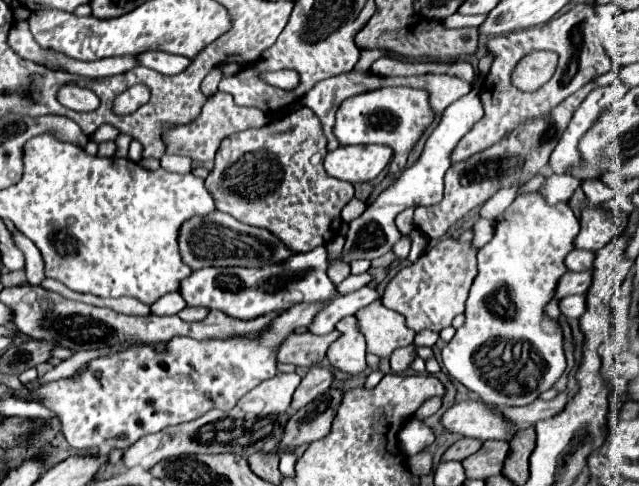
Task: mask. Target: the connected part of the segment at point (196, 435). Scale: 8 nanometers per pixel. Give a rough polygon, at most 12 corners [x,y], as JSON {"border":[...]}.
{"border":[[276,374],[228,410],[134,442],[124,466],[180,454],[252,454],[280,438],[298,374]]}

